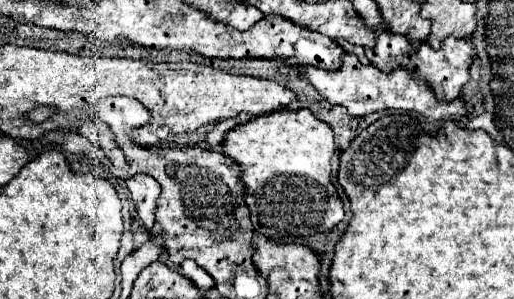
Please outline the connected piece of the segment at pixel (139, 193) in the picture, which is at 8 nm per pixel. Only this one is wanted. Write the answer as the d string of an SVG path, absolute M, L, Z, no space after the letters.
M131 175L127 181L127 189L131 199L135 201L137 213L143 219L145 227L153 227L153 207L157 203L157 195L161 193L161 185L149 175Z

